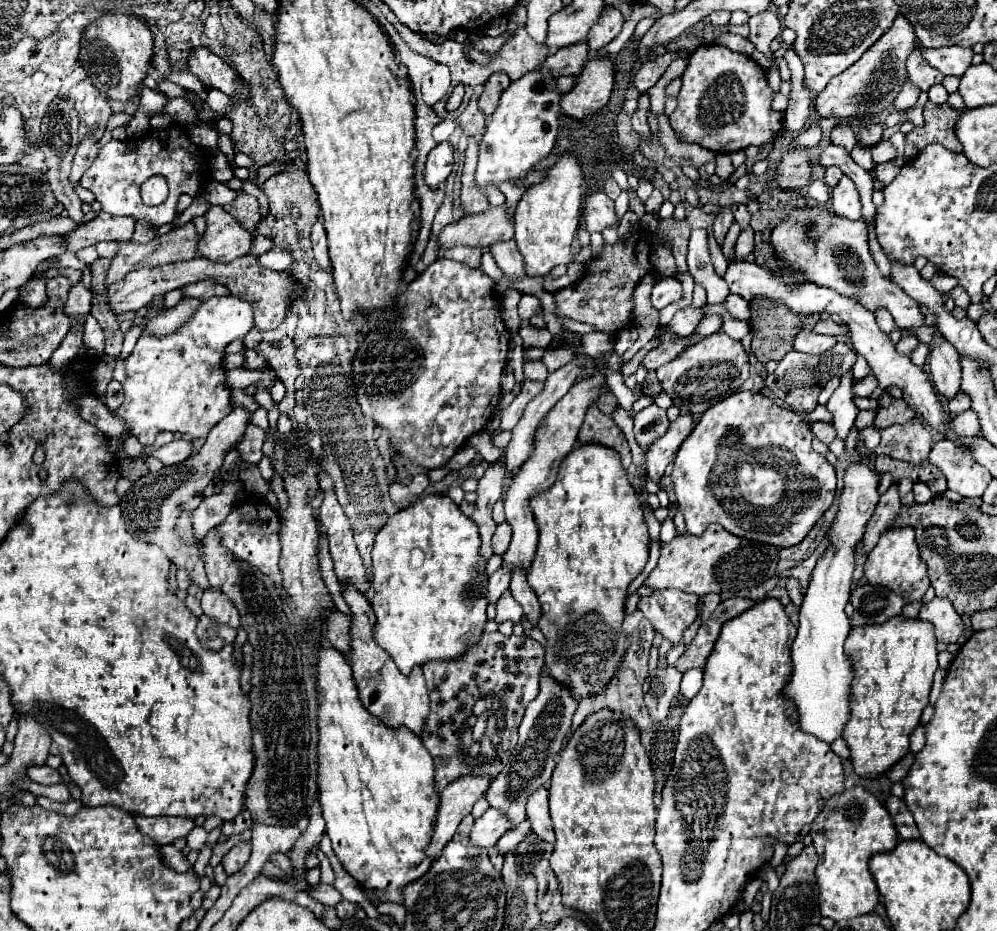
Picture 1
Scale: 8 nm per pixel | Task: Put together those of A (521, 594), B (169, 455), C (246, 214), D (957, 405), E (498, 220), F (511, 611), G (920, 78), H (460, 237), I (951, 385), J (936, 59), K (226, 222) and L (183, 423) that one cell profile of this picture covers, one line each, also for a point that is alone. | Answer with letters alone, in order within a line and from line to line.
A
B
C
D
E H
F
G
I
J
K
L

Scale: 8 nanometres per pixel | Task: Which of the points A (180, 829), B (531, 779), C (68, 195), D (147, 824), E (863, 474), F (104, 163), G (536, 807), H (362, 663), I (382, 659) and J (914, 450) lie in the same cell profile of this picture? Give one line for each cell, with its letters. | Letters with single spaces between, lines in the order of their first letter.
A D
B
C
E
F
G
H I
J

